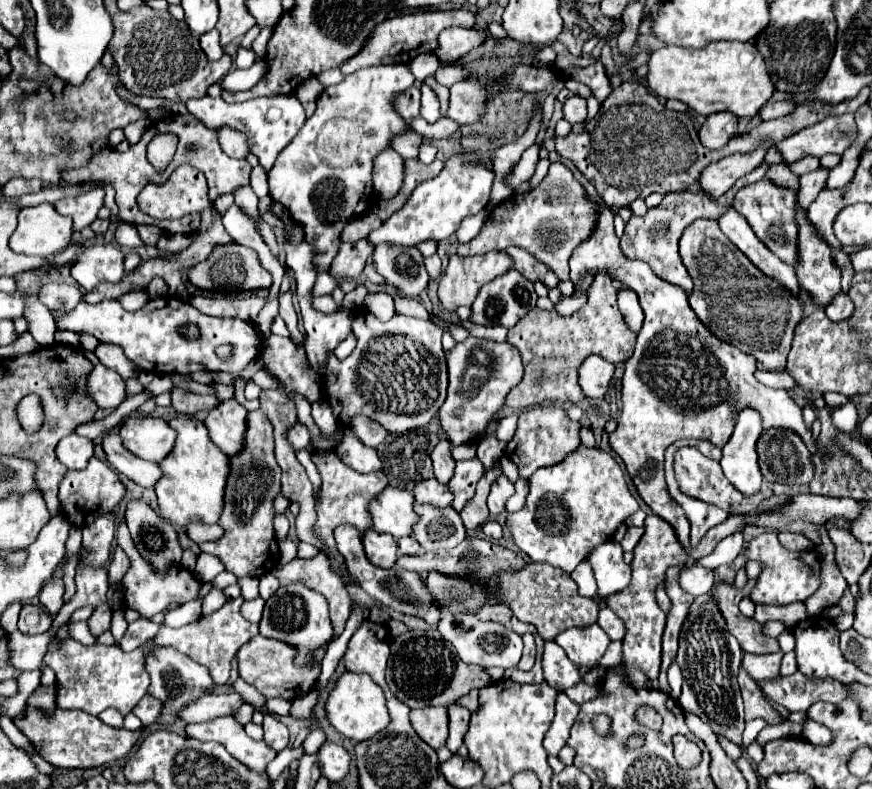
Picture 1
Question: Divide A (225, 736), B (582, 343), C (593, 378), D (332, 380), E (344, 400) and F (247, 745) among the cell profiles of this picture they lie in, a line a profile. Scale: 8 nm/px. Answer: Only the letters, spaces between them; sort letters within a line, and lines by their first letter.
A F
B
C
D E

